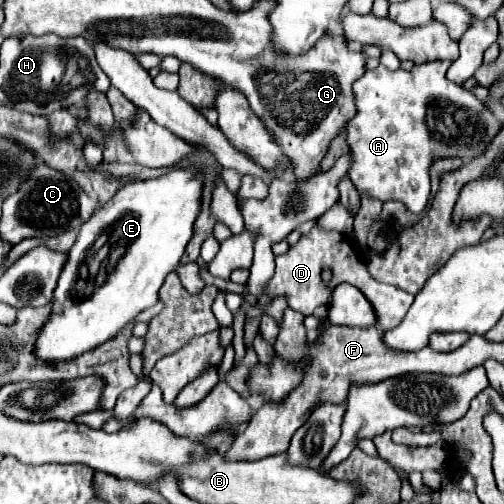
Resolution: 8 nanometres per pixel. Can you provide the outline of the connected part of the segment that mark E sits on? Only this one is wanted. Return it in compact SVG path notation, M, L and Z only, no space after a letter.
M194 165L172 169L162 177L126 183L106 205L98 209L80 227L74 247L68 251L68 261L60 273L54 291L52 315L42 327L36 341L36 357L42 361L58 361L78 357L100 343L112 339L140 311L156 305L158 291L168 273L172 273L192 237L192 225L200 213L204 175Z

